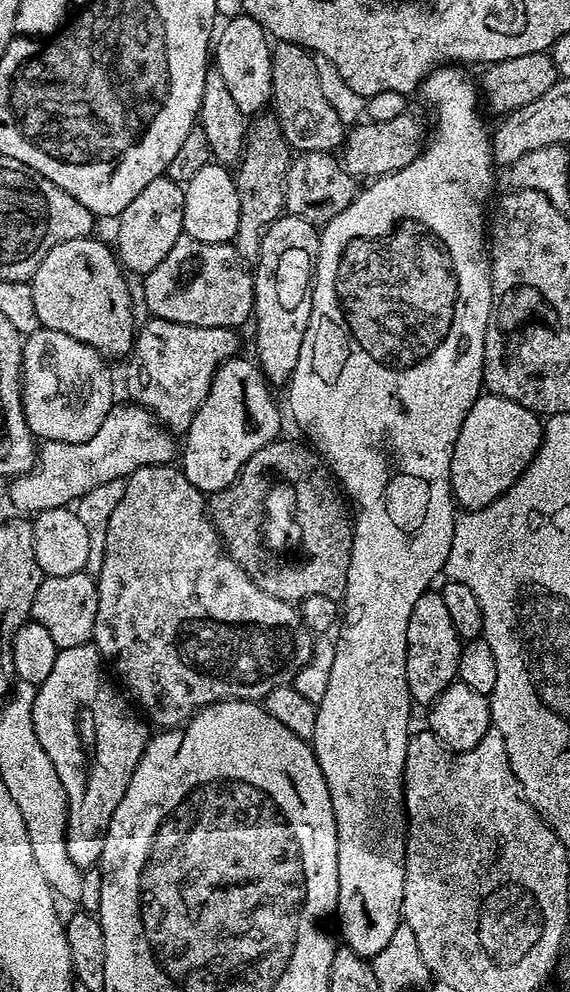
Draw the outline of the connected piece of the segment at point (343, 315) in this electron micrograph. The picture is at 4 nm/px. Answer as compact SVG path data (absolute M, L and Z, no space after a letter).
M441 66L435 72L429 74L422 85L422 93L428 100L436 103L436 128L437 132L431 133L430 139L425 143L423 152L418 158L414 158L414 162L410 162L410 166L406 166L402 170L392 172L388 176L382 176L371 181L369 188L361 187L357 191L356 196L350 202L350 206L346 206L346 210L342 210L342 214L338 214L333 220L327 221L323 225L320 232L320 253L316 256L316 266L314 269L314 283L312 285L312 309L310 310L310 322L306 326L306 338L302 338L302 350L298 354L298 366L292 371L292 378L286 385L288 391L288 404L292 407L292 416L296 419L298 427L304 431L303 439L307 441L317 455L324 460L329 470L335 476L339 483L343 494L354 505L354 530L352 540L352 553L350 554L349 572L346 578L346 584L342 588L344 600L342 599L342 619L338 624L340 637L336 640L336 649L332 652L332 665L328 668L328 685L324 688L320 700L316 704L316 721L314 722L314 734L310 741L312 750L318 758L318 766L322 770L322 774L326 778L326 786L330 790L330 802L334 806L334 818L336 819L336 833L338 834L338 921L340 920L340 932L344 935L343 943L347 947L352 948L357 954L365 958L376 956L380 950L385 949L390 938L394 937L395 930L402 922L402 894L404 893L404 841L406 839L406 813L404 811L404 767L406 766L406 746L410 735L410 727L408 723L412 720L412 708L414 709L414 701L408 683L406 682L406 626L410 622L410 610L414 610L414 602L418 602L418 598L422 598L424 592L429 591L433 587L432 579L443 573L444 563L450 554L450 542L454 538L454 526L456 525L456 517L458 515L457 505L454 503L452 495L452 483L450 482L450 462L454 454L454 446L458 438L458 430L462 430L462 422L466 422L466 414L470 410L470 406L474 406L474 402L482 394L484 388L484 339L486 338L486 330L488 329L488 320L492 317L492 269L490 267L490 256L486 251L486 212L484 216L484 203L488 199L491 201L492 196L492 168L494 169L494 161L492 158L492 141L490 139L489 129L484 129L484 120L480 117L480 112L476 109L476 100L478 104L478 88L472 80L464 72L465 69L460 66Z

